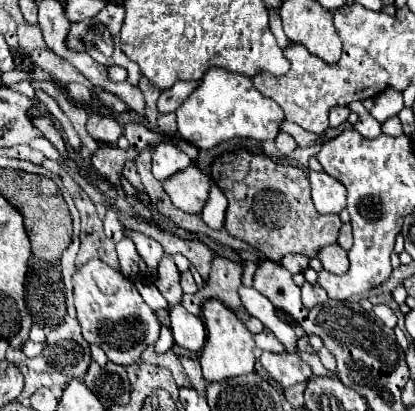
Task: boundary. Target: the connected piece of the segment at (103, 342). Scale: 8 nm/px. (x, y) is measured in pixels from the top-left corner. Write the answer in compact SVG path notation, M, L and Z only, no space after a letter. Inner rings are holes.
M92 259L88 261L88 265L80 267L74 273L74 305L78 311L78 321L82 325L82 337L92 345L102 347L112 363L126 367L132 365L134 359L138 359L146 351L146 347L158 341L160 323L154 311L142 301L136 285L132 281L124 281L122 273L116 273L114 269L102 265L104 263L100 263L100 259ZM106 281L110 283L108 287ZM106 293L110 299L106 299Z

